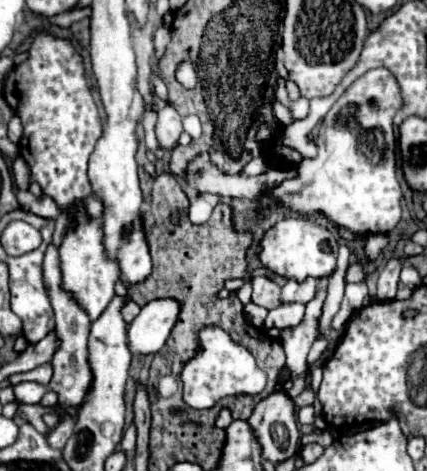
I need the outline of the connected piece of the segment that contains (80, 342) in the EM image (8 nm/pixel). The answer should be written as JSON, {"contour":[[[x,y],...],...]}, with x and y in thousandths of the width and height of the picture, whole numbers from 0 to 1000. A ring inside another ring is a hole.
{"contour":[[[115,518],[101,552],[101,586],[110,599],[110,611],[119,616],[119,650],[129,658],[129,696],[138,718],[138,743],[124,756],[124,803],[119,803],[119,828],[138,841],[143,862],[185,862],[204,832],[213,828],[218,790],[208,777],[208,739],[204,739],[204,713],[208,713],[208,675],[204,667],[180,650],[180,641],[143,616],[143,577],[138,577],[138,539],[133,522]]]}

